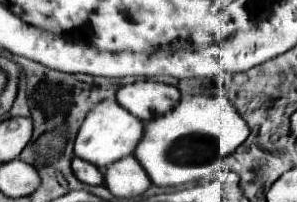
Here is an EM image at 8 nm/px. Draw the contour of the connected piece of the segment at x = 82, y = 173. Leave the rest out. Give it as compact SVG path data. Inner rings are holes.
M74 157L72 159L72 171L74 175L82 181L82 183L88 183L88 185L102 185L102 173L96 165L80 159L80 157Z

